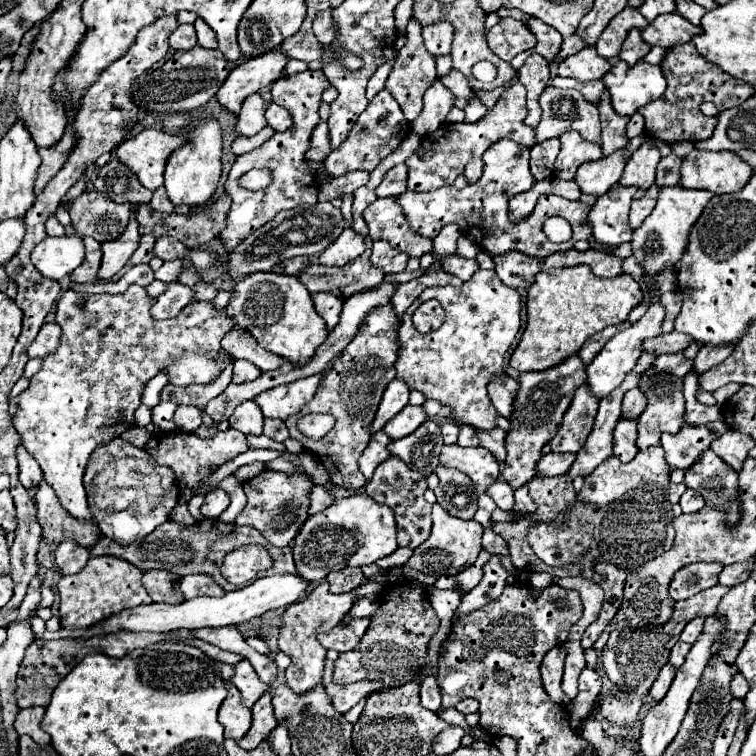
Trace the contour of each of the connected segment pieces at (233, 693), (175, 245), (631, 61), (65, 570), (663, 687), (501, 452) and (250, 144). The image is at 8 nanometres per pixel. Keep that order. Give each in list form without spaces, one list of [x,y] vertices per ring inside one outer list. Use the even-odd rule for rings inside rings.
[[[230,683],[226,685],[226,689],[228,689],[228,697],[220,705],[218,719],[224,727],[224,737],[238,741],[250,729],[252,717],[250,717],[250,709],[240,703],[240,691]]]
[[[160,237],[160,239],[156,239],[154,255],[160,257],[162,261],[184,259],[184,257],[186,257],[186,247],[184,247],[180,241],[172,239],[172,237]]]
[[[632,29],[620,49],[620,59],[624,59],[628,65],[636,65],[644,59],[644,55],[650,51],[650,45],[642,41],[640,29]]]
[[[64,541],[58,545],[54,557],[56,557],[56,563],[58,563],[62,575],[74,575],[84,569],[90,555],[88,555],[86,547],[78,545],[74,541]]]
[[[666,663],[666,665],[662,667],[662,671],[658,673],[658,677],[656,677],[652,689],[650,689],[650,695],[652,695],[654,701],[662,701],[662,699],[664,699],[664,695],[666,695],[666,691],[668,691],[670,683],[672,683],[672,679],[674,679],[674,675],[676,675],[676,669],[674,669],[670,663]]]
[[[494,427],[490,431],[478,429],[476,433],[478,433],[478,439],[480,439],[480,445],[486,447],[500,463],[504,463],[504,459],[506,459],[506,447],[504,447],[506,431],[502,431],[500,427]]]
[[[264,127],[258,135],[254,137],[238,137],[234,143],[232,143],[232,153],[234,155],[244,155],[256,147],[260,147],[266,139],[270,139],[274,135],[274,129],[272,127]]]

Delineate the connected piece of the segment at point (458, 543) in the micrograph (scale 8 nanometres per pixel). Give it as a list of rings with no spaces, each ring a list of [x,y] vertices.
[[[434,503],[432,505],[432,533],[430,533],[430,537],[420,547],[414,549],[412,557],[400,569],[416,569],[424,575],[434,575],[434,577],[456,575],[476,561],[478,553],[482,551],[482,533],[484,533],[484,527],[478,521],[458,519],[458,517],[446,513],[438,503]]]

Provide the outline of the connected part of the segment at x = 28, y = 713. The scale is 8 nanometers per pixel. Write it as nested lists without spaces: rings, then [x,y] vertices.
[[[42,707],[22,709],[22,711],[16,715],[16,721],[14,721],[16,733],[18,733],[18,735],[30,735],[36,743],[48,745],[48,743],[50,743],[50,735],[40,729],[42,715],[44,715],[44,709],[42,709]]]

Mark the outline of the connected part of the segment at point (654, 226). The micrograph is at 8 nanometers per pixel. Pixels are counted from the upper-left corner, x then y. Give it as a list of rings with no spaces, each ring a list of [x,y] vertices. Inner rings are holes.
[[[680,185],[660,187],[660,195],[658,195],[654,211],[646,217],[642,227],[634,231],[634,239],[632,239],[634,257],[638,259],[638,263],[644,265],[646,275],[654,277],[664,267],[678,265],[678,261],[688,245],[688,231],[696,223],[696,219],[700,217],[702,209],[708,205],[710,199],[712,199],[710,191],[688,191],[686,187],[680,187]],[[648,243],[650,245],[654,243],[656,247],[646,247]]]

